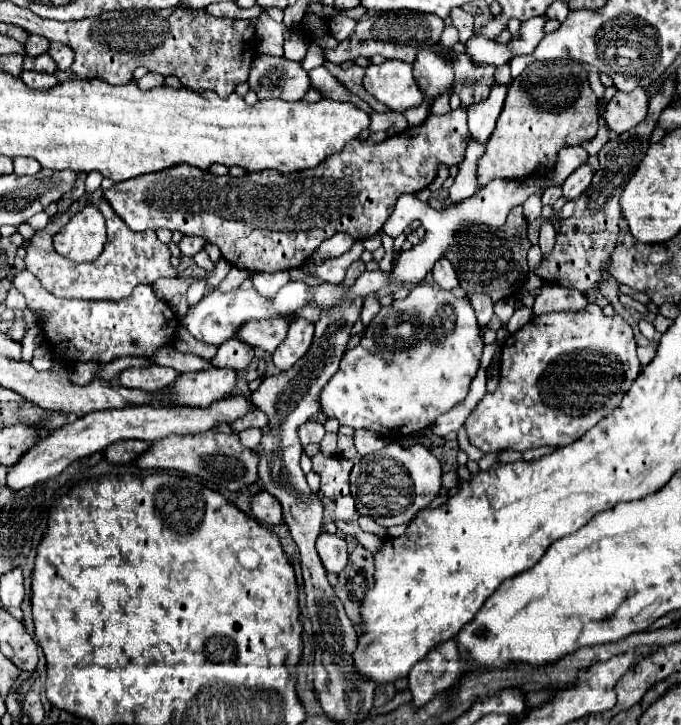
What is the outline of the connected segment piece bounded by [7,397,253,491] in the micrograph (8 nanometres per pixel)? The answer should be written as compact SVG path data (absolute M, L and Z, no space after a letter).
M227 397L209 407L151 407L151 405L127 405L123 409L109 409L109 411L95 411L77 419L75 423L63 425L51 431L45 439L41 439L33 449L29 449L17 465L11 467L7 475L7 485L13 491L23 487L37 485L41 481L57 477L65 467L73 461L103 451L107 445L123 439L139 439L139 441L161 441L167 435L197 435L211 431L219 423L231 423L251 411L253 405L243 397Z

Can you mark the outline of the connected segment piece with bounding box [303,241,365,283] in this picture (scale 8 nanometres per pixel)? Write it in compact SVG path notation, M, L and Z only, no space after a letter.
M357 241L357 243L353 245L353 249L351 249L351 251L347 251L345 255L341 255L341 257L337 257L337 259L329 259L329 261L325 261L323 265L317 265L317 267L305 265L303 269L305 269L307 273L313 273L313 275L321 277L321 279L323 279L323 281L327 281L327 283L341 283L341 281L343 281L343 277L345 277L347 267L349 267L351 263L359 261L363 251L365 251L363 243L361 243L361 241Z

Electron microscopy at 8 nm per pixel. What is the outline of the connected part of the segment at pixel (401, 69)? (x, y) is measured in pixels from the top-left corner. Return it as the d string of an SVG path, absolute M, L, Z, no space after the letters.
M385 61L365 69L363 87L379 103L391 111L405 111L423 101L423 95L413 79L413 67L403 61Z

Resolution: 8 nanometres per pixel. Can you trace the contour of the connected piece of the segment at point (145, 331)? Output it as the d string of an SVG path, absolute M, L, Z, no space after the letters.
M27 269L21 271L15 281L15 289L23 293L29 309L45 311L43 333L45 341L53 353L69 353L73 361L99 361L109 363L121 355L153 355L159 347L173 343L177 331L177 317L171 307L159 299L151 285L139 285L127 299L119 299L119 303L107 301L75 301L75 299L59 299L43 289L35 275Z

